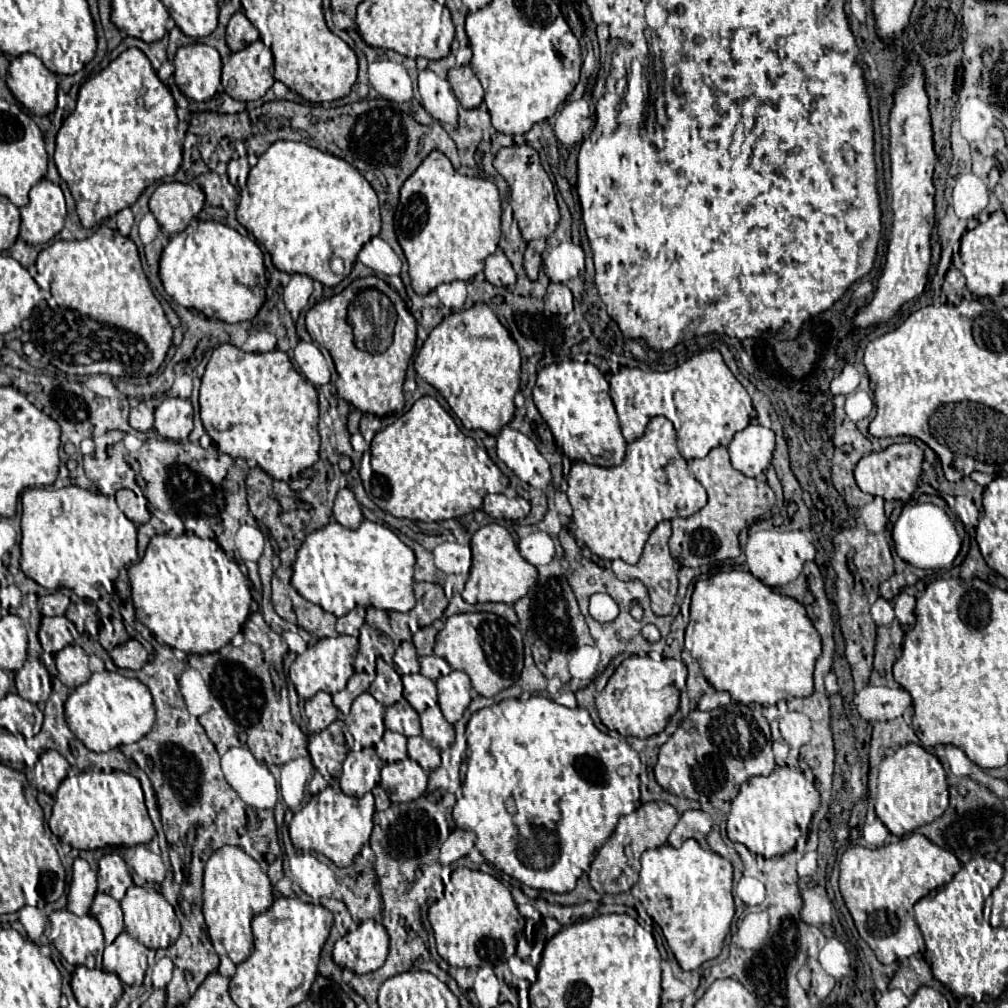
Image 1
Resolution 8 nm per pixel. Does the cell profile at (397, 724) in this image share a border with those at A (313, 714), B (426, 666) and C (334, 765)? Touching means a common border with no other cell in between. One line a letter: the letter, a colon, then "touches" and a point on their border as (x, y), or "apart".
A: apart
B: apart
C: apart

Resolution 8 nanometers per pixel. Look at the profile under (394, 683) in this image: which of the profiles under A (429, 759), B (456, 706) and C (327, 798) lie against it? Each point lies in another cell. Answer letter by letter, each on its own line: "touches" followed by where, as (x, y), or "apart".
A: apart
B: apart
C: apart

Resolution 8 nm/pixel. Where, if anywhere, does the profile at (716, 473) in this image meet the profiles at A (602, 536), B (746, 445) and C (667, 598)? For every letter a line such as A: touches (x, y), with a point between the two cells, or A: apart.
A: touches (704, 490)
B: touches (739, 470)
C: touches (674, 559)

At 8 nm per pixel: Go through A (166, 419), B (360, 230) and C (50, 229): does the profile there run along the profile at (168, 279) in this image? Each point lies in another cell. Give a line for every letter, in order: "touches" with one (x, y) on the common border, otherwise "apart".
A: apart
B: touches (255, 240)
C: apart

